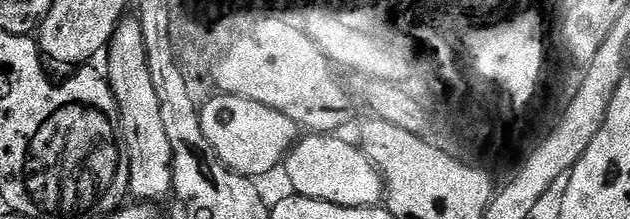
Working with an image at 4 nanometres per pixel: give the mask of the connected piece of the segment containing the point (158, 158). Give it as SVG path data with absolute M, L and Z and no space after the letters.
M138 18L120 20L111 36L110 44L105 49L106 56L105 75L119 107L119 130L123 133L123 146L127 153L127 191L136 201L160 202L159 200L170 197L173 192L173 150L169 146L169 137L165 135L157 90L153 90L150 81L145 37Z

